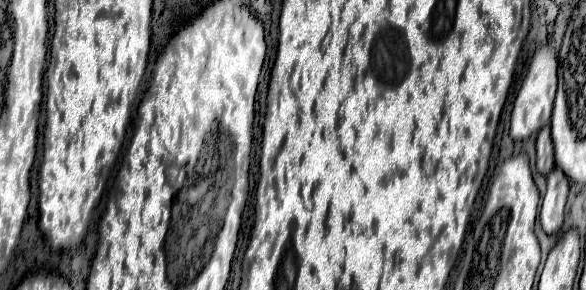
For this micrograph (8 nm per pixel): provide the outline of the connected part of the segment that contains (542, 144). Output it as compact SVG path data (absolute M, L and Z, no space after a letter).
M545 125L537 135L537 171L541 175L549 175L553 167L555 167L555 159L553 159L551 125Z

